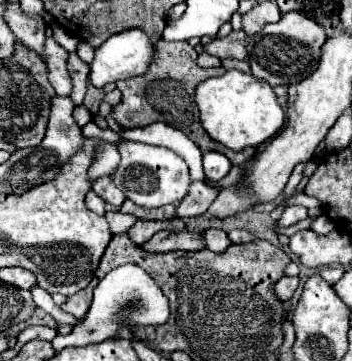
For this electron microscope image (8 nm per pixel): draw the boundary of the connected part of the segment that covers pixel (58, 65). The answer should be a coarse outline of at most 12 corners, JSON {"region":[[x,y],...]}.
{"region":[[51,36],[45,42],[49,82],[57,94],[71,94],[69,52]]}

